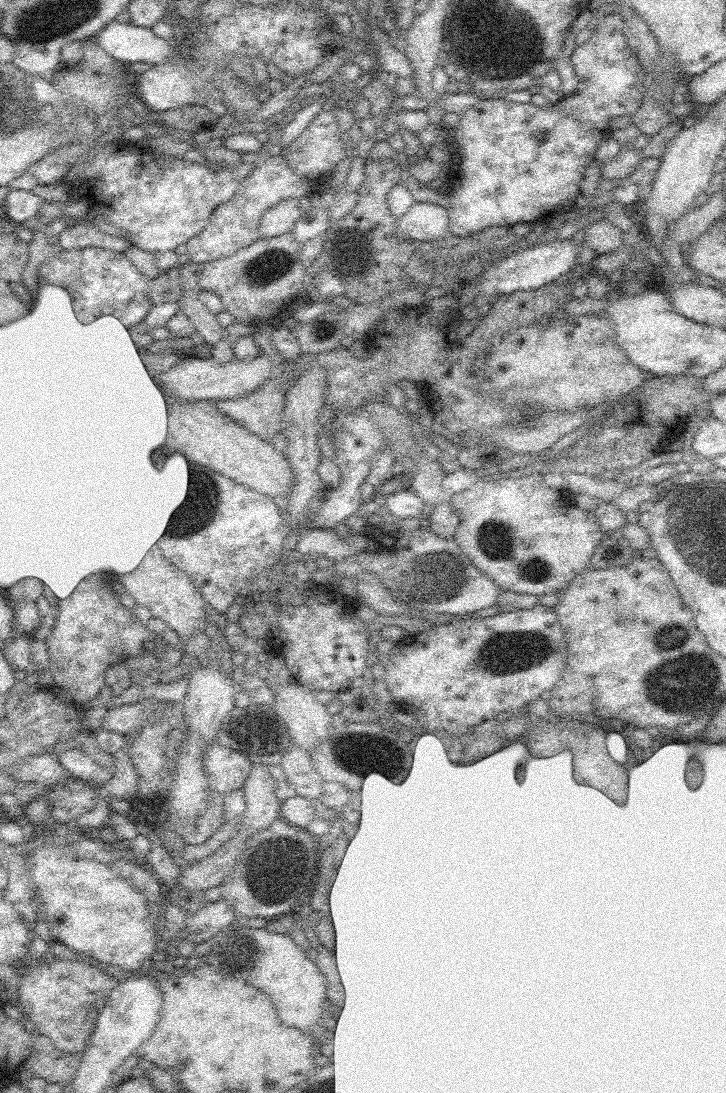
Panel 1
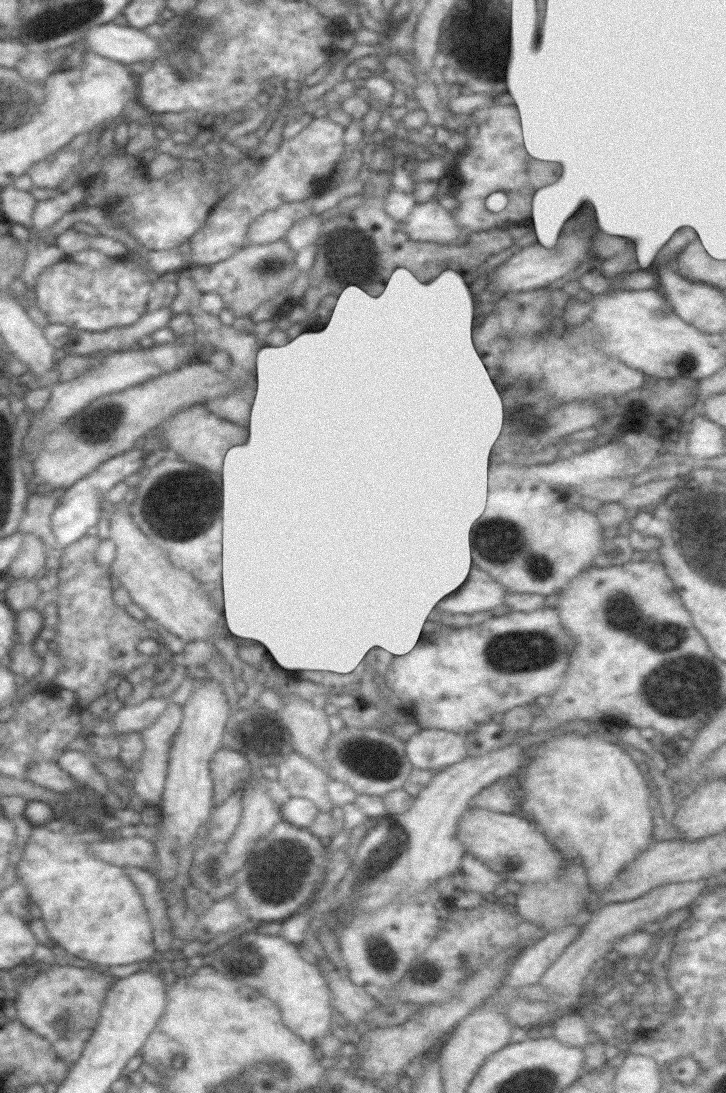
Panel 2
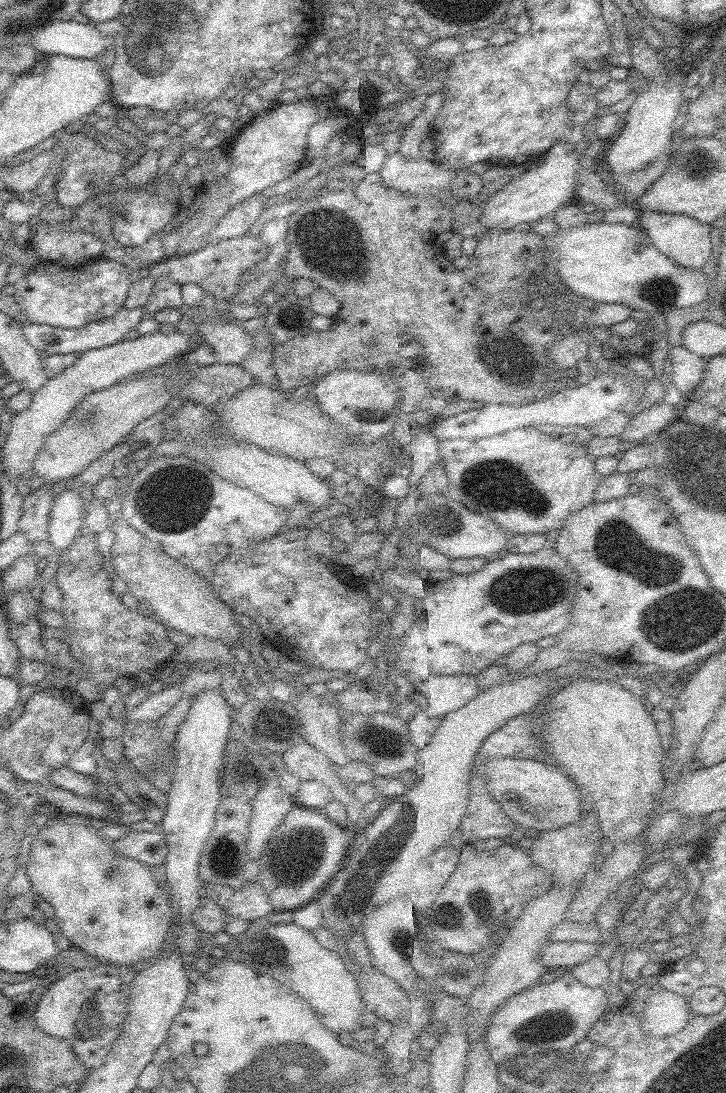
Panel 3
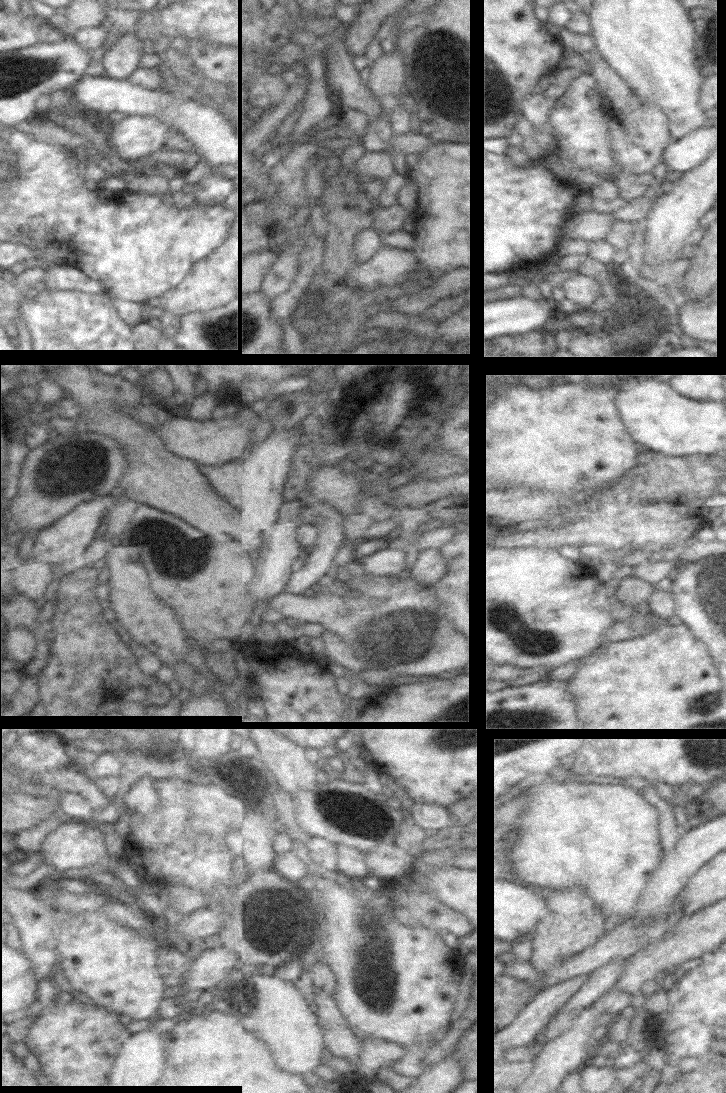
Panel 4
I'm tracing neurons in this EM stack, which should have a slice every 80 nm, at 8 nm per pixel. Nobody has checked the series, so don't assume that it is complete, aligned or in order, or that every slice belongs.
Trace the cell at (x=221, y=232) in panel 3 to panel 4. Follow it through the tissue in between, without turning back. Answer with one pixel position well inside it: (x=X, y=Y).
(x=249, y=275)

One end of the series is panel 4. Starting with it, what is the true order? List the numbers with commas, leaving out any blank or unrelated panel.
4, 1, 2, 3

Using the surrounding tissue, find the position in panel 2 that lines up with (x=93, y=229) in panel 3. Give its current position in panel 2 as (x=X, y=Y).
(x=116, y=234)

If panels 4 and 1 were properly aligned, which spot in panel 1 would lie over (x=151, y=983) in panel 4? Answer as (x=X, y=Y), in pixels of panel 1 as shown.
(x=141, y=935)

